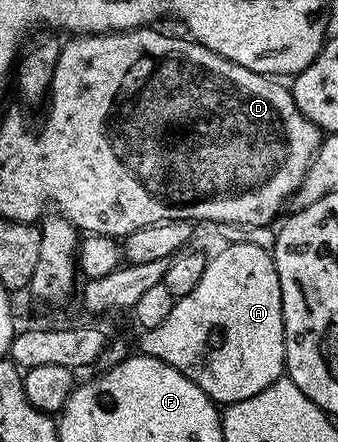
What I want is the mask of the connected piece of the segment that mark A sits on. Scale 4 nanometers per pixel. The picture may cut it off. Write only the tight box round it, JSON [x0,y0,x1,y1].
[139,243,285,405]

